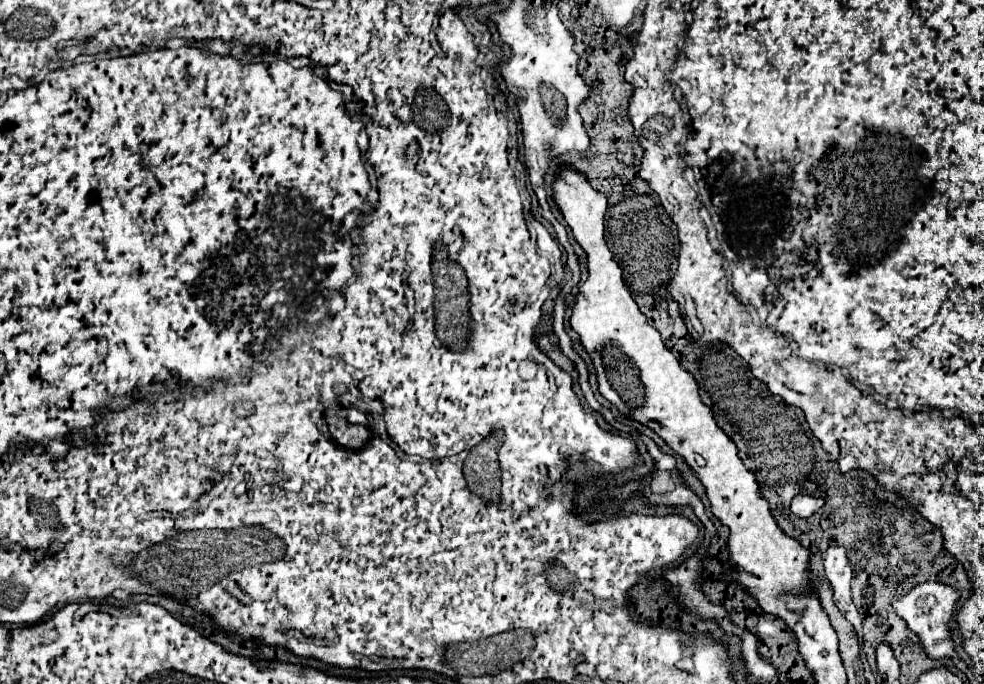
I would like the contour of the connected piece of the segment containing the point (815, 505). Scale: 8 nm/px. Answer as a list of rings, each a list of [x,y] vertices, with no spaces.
[[[797,495],[791,503],[791,511],[799,517],[811,517],[819,507],[823,507],[823,499],[809,497],[809,495]]]

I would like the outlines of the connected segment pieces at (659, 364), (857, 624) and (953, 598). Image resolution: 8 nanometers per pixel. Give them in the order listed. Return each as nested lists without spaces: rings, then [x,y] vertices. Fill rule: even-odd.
[[[561,165],[559,175],[567,177],[567,181],[553,183],[553,199],[571,227],[575,241],[587,253],[589,269],[587,281],[575,295],[569,323],[581,339],[581,347],[591,355],[599,393],[615,405],[623,417],[639,419],[685,459],[705,487],[711,513],[729,527],[727,547],[739,569],[739,585],[757,599],[765,613],[785,621],[797,637],[799,651],[823,651],[823,655],[827,655],[827,643],[837,639],[837,635],[827,635],[827,631],[835,631],[827,613],[813,593],[803,591],[809,581],[809,551],[779,529],[769,513],[769,503],[759,497],[759,485],[753,473],[747,471],[739,459],[735,443],[717,427],[711,409],[701,403],[695,379],[681,369],[675,355],[663,345],[659,331],[647,323],[625,287],[621,267],[613,261],[603,237],[607,197],[593,189],[587,177],[573,167]],[[631,387],[643,387],[641,403],[631,401]]]
[[[831,545],[827,549],[827,557],[825,557],[825,575],[827,581],[833,587],[833,601],[839,607],[839,611],[843,611],[845,619],[851,621],[851,625],[857,629],[857,635],[861,637],[861,617],[855,609],[855,605],[851,603],[851,563],[847,559],[847,553],[843,547]]]
[[[921,583],[921,585],[915,585],[903,597],[893,599],[891,605],[893,605],[895,613],[907,623],[907,627],[919,637],[919,643],[921,643],[923,651],[927,653],[927,657],[937,661],[937,659],[947,659],[949,655],[953,655],[953,643],[949,639],[949,627],[947,627],[947,623],[953,617],[957,599],[959,599],[957,589],[953,589],[949,585]]]

